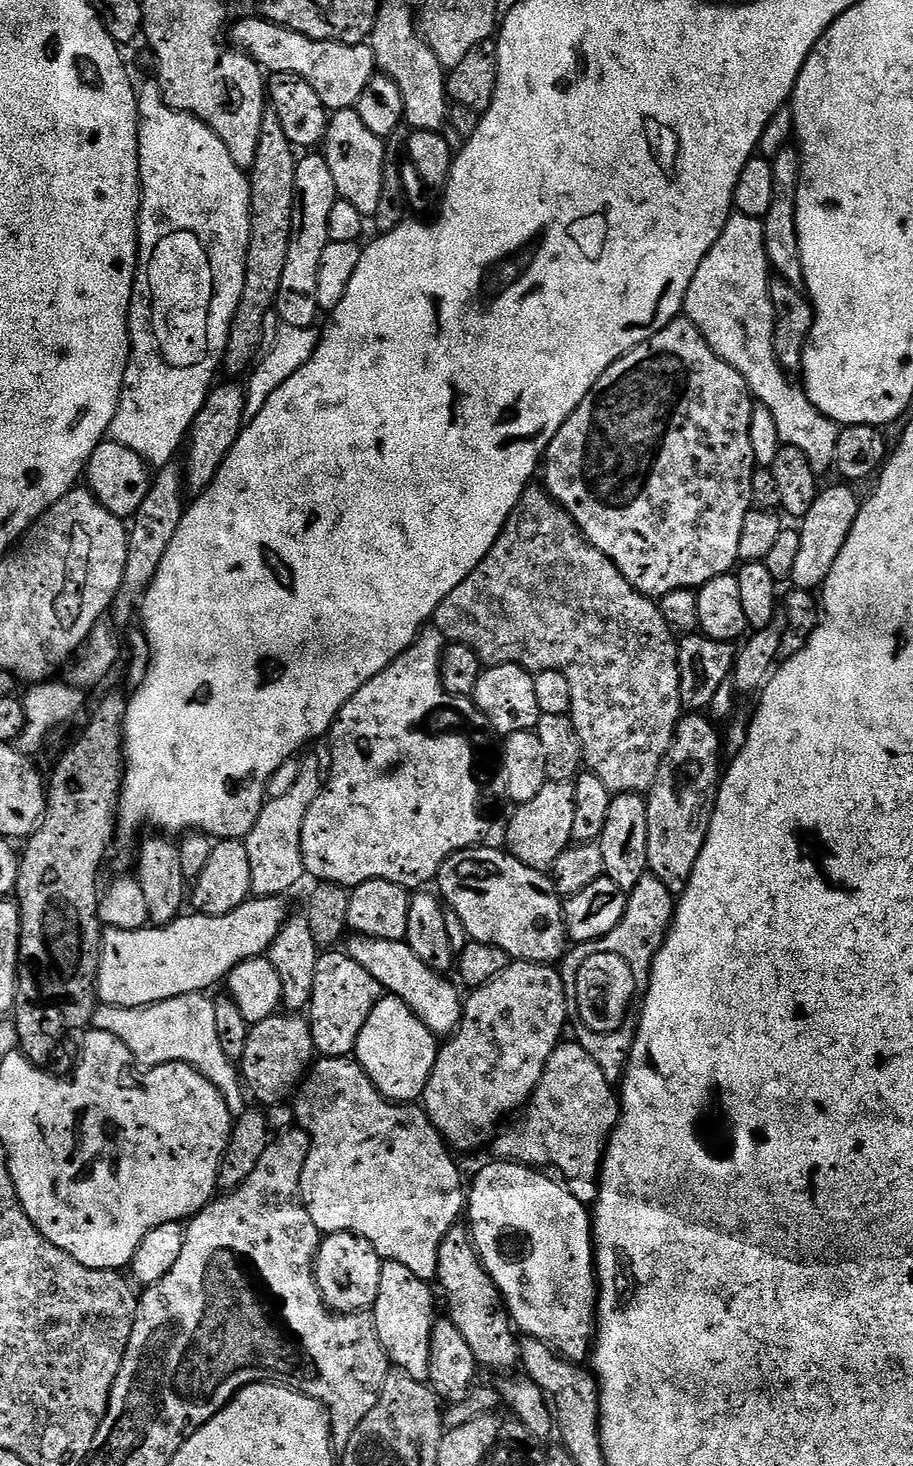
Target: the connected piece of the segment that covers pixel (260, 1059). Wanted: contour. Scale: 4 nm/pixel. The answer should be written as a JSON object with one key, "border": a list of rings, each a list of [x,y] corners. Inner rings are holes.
{"border":[[[277,1014],[249,1029],[240,1072],[249,1091],[254,1092],[256,1102],[269,1108],[293,1097],[307,1075],[315,1054],[311,1023],[298,1014]]]}

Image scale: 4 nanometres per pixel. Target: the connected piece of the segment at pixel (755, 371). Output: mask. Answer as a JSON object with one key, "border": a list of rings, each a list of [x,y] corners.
{"border":[[[733,213],[728,217],[722,234],[718,234],[718,242],[714,242],[706,258],[702,258],[702,266],[698,266],[698,274],[694,274],[690,282],[690,290],[686,290],[683,315],[700,331],[702,338],[706,338],[714,354],[718,354],[718,358],[722,358],[730,366],[734,366],[738,374],[742,374],[742,378],[748,383],[748,389],[762,407],[774,414],[781,445],[789,444],[802,450],[802,454],[810,458],[810,466],[814,466],[818,474],[824,474],[827,468],[829,471],[834,465],[834,450],[838,450],[841,425],[822,414],[818,406],[810,402],[803,387],[796,385],[795,388],[788,381],[791,380],[789,373],[778,362],[774,354],[774,310],[768,293],[769,283],[770,265],[764,249],[764,221]]]}

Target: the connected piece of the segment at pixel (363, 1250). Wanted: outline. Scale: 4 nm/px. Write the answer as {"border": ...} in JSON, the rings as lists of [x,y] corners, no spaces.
{"border":[[[353,1232],[325,1235],[316,1255],[316,1285],[324,1303],[336,1314],[368,1312],[378,1298],[378,1282],[382,1282],[380,1256],[361,1236]]]}

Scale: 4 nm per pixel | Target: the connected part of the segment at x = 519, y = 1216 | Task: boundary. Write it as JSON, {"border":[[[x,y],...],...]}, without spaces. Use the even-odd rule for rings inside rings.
{"border":[[[491,1162],[476,1176],[476,1181],[470,1184],[470,1191],[466,1196],[466,1221],[467,1227],[472,1234],[472,1244],[476,1248],[476,1253],[480,1255],[482,1266],[490,1274],[490,1278],[498,1286],[502,1294],[504,1304],[508,1307],[508,1315],[512,1317],[512,1323],[525,1337],[546,1342],[554,1351],[560,1353],[566,1360],[573,1362],[584,1362],[589,1359],[594,1347],[594,1337],[596,1335],[596,1311],[600,1302],[600,1290],[598,1287],[596,1250],[594,1247],[594,1237],[592,1234],[592,1218],[589,1209],[574,1194],[570,1194],[559,1179],[545,1174],[526,1164],[514,1164],[511,1162]]]}

